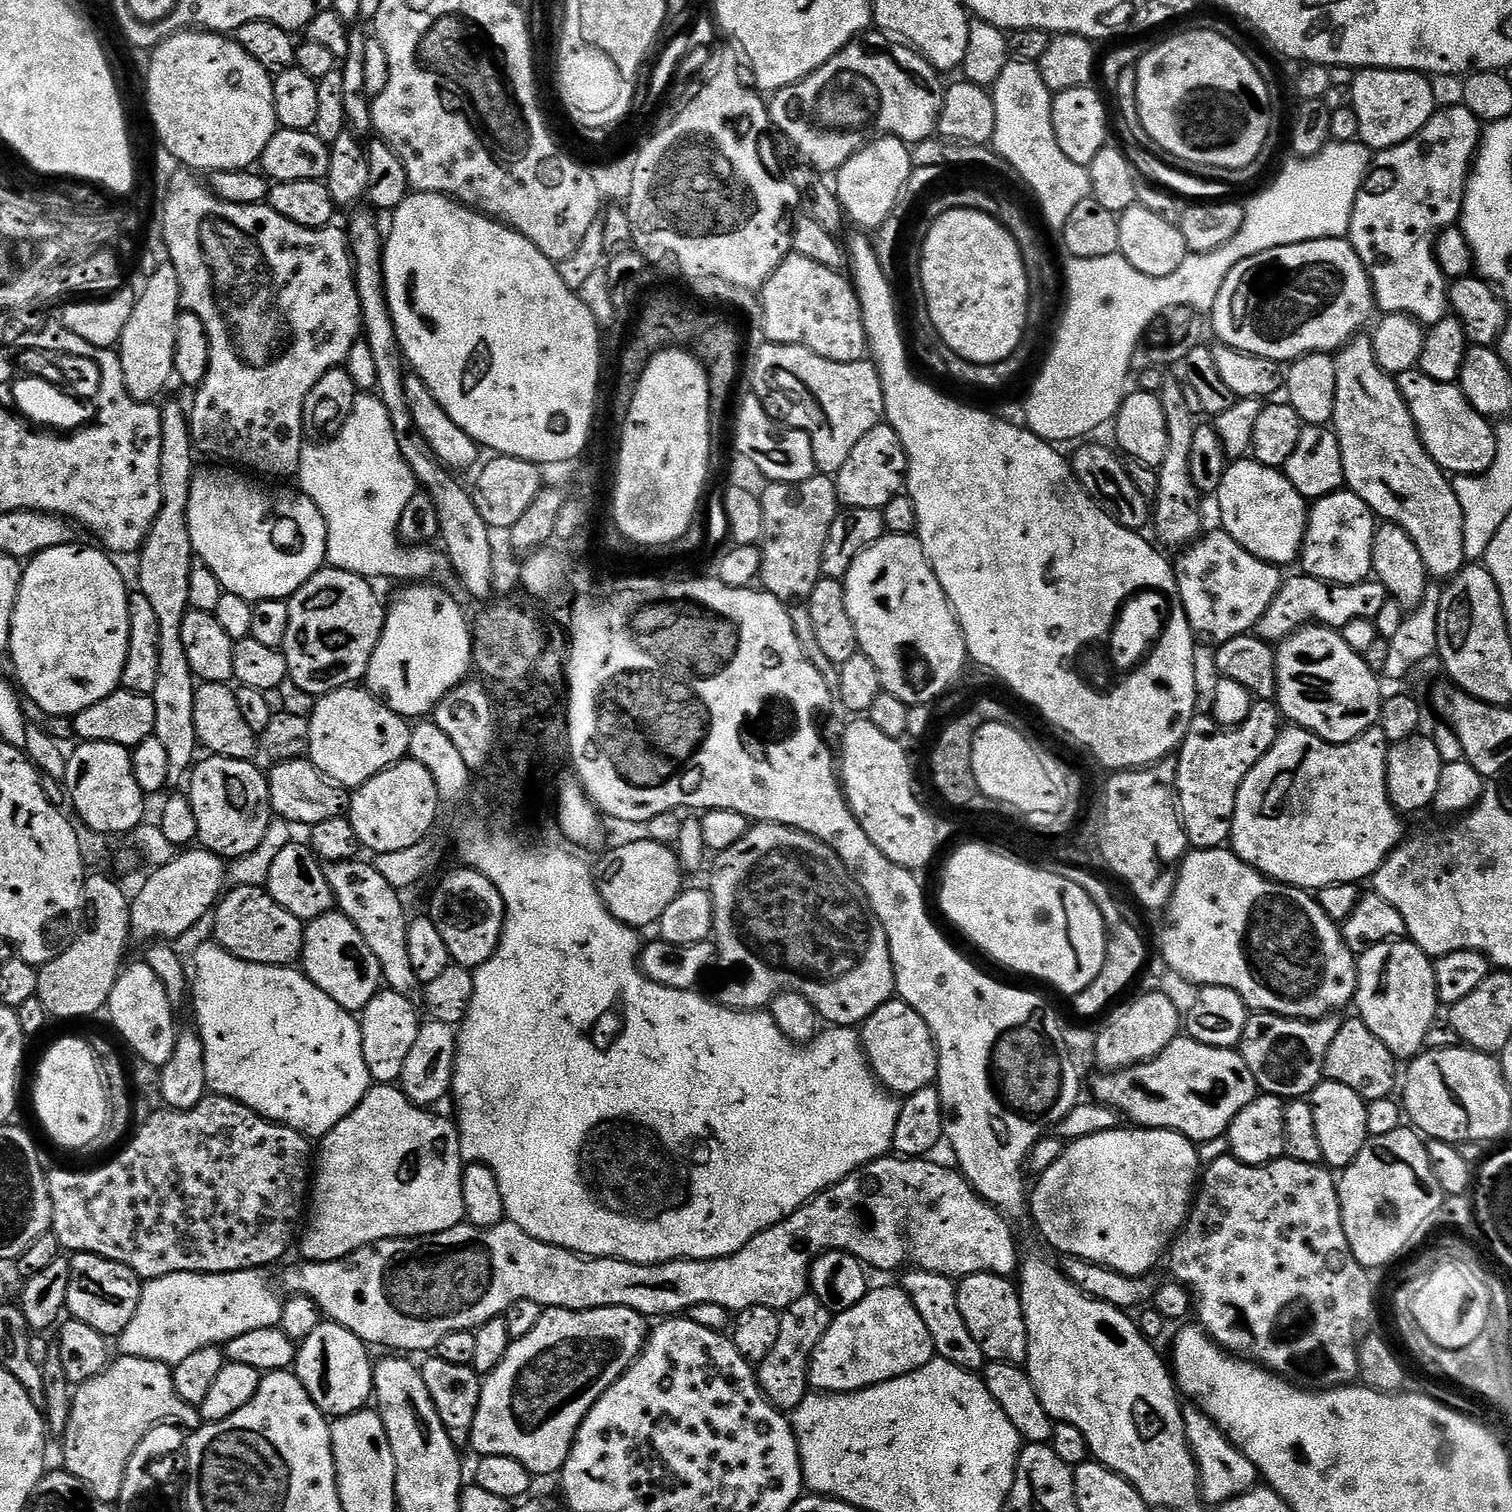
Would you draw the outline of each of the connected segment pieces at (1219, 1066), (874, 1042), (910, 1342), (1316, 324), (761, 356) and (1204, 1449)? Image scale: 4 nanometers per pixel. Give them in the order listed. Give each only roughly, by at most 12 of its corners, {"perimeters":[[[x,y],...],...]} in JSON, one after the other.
{"perimeters":[[[1181,1034],[1095,1103],[1203,1142],[1256,1099],[1236,1048]],[[893,998],[862,1025],[873,1076],[907,1098],[935,1081],[922,1014]],[[903,1287],[839,1313],[808,1364],[816,1392],[857,1392],[936,1356]],[[1344,238],[1254,254],[1210,313],[1225,348],[1335,353],[1377,315]],[[761,343],[751,391],[835,477],[881,423],[875,364]],[[1199,1407],[1184,1408],[1200,1498],[1257,1487],[1254,1462]]]}

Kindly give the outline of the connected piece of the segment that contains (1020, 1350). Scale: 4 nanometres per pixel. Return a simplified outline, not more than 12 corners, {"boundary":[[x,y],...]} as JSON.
{"boundary":[[963,1277],[956,1305],[985,1361],[1027,1361],[1017,1285]]}

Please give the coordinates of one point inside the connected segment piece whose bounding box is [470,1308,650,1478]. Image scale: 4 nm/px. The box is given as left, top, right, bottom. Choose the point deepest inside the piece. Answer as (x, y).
(531, 1406)

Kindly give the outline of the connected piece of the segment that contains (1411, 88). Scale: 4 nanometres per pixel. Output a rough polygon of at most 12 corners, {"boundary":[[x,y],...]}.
{"boundary":[[1365,68],[1352,80],[1359,143],[1409,140],[1438,110],[1423,72]]}

